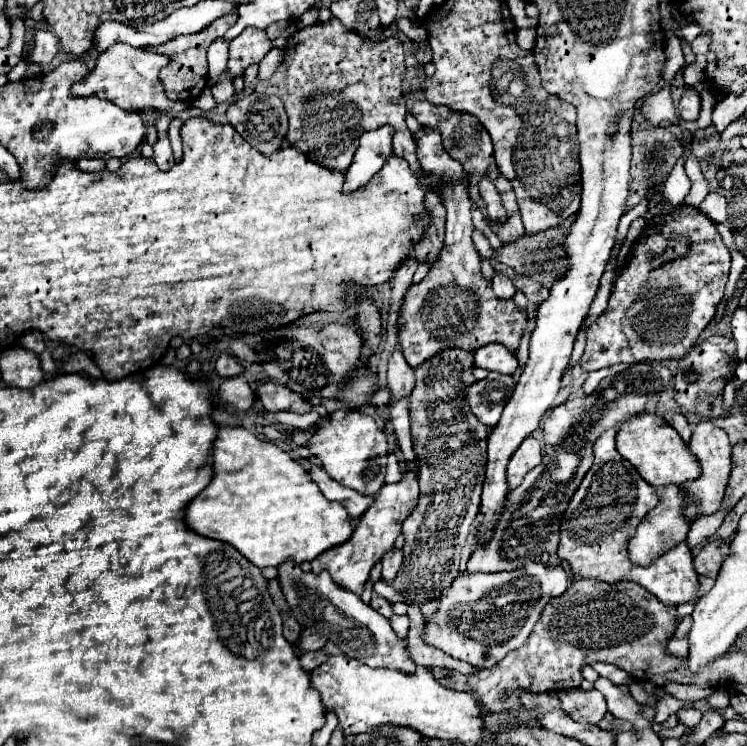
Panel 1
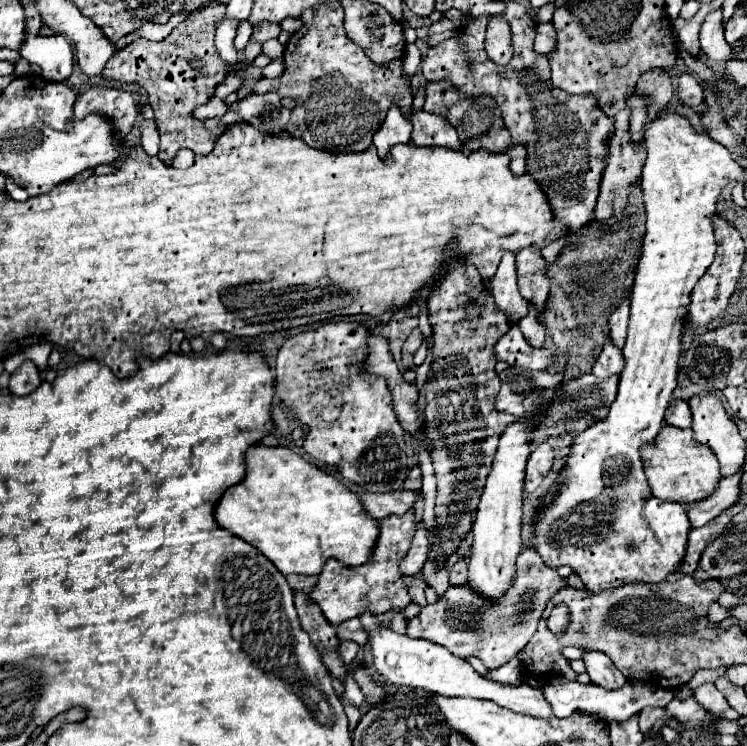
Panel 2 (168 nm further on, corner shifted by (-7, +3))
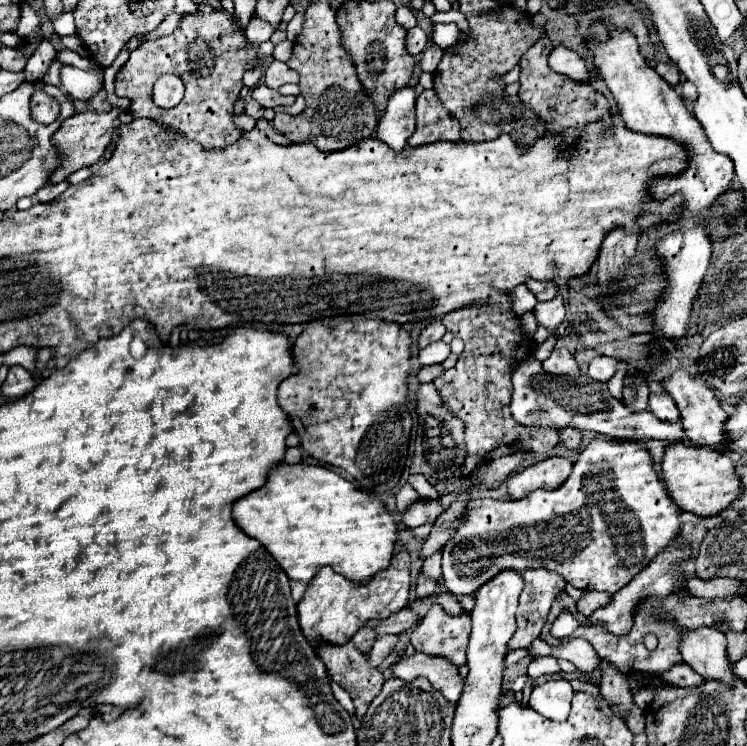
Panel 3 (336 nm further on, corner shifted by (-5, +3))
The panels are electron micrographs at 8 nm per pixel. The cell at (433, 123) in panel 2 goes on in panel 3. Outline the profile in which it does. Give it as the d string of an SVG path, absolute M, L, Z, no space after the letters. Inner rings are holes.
M423 90L417 96L417 128L409 138L409 146L423 146L431 142L459 142L459 122L441 106L435 90Z

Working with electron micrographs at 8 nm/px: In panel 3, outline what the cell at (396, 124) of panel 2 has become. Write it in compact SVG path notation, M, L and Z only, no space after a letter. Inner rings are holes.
M405 86L389 98L387 112L379 120L377 138L391 146L393 150L403 150L407 146L409 136L415 130L415 90Z

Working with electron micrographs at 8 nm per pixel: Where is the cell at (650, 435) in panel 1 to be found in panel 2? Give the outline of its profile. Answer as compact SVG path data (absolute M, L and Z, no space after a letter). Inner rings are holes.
M663 424L653 444L641 446L639 452L643 458L643 466L645 466L645 474L651 490L657 498L663 498L663 500L675 500L683 504L703 500L703 496L709 496L715 490L715 484L721 478L719 462L715 454L705 444L695 442L691 430L681 430L681 428Z

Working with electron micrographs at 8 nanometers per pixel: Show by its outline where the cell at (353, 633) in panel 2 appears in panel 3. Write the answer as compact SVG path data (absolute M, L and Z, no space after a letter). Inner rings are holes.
M403 608L401 612L389 616L387 620L369 622L369 624L365 624L365 626L377 630L377 634L383 636L383 634L401 634L401 632L407 632L407 630L411 630L419 620L421 620L419 614L415 614L415 612L409 610L409 608Z

